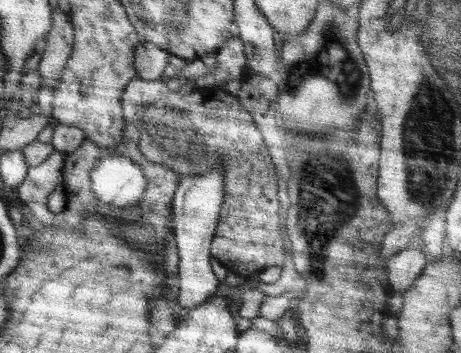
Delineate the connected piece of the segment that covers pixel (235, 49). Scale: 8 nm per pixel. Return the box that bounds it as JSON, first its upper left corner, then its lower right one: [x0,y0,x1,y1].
[196,36,246,89]

